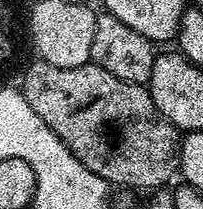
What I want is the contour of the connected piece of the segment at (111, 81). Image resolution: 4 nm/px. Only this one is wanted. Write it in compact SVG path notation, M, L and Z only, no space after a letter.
M32 61L21 84L29 107L41 115L57 139L61 139L67 150L85 168L93 171L93 175L106 181L108 186L124 185L127 189L159 189L171 176L176 176L181 133L161 115L161 111L157 111L147 85L125 83L94 63L81 67L53 67L48 61Z

